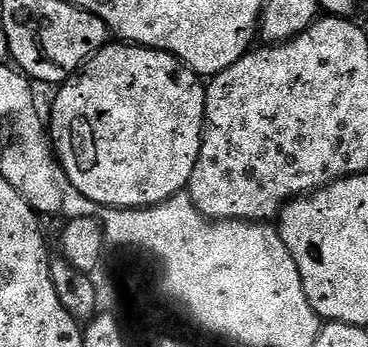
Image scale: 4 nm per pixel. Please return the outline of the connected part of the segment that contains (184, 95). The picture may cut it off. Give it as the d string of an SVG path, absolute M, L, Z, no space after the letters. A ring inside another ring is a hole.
M112 42L93 56L75 76L59 85L56 101L52 104L52 124L50 120L50 137L54 145L54 155L69 183L78 192L85 195L91 203L98 203L106 209L150 208L166 202L172 195L183 193L190 182L190 174L194 174L194 166L198 162L200 143L204 137L204 93L206 84L190 68L184 67L169 52L160 52L156 48L141 48L139 44Z

